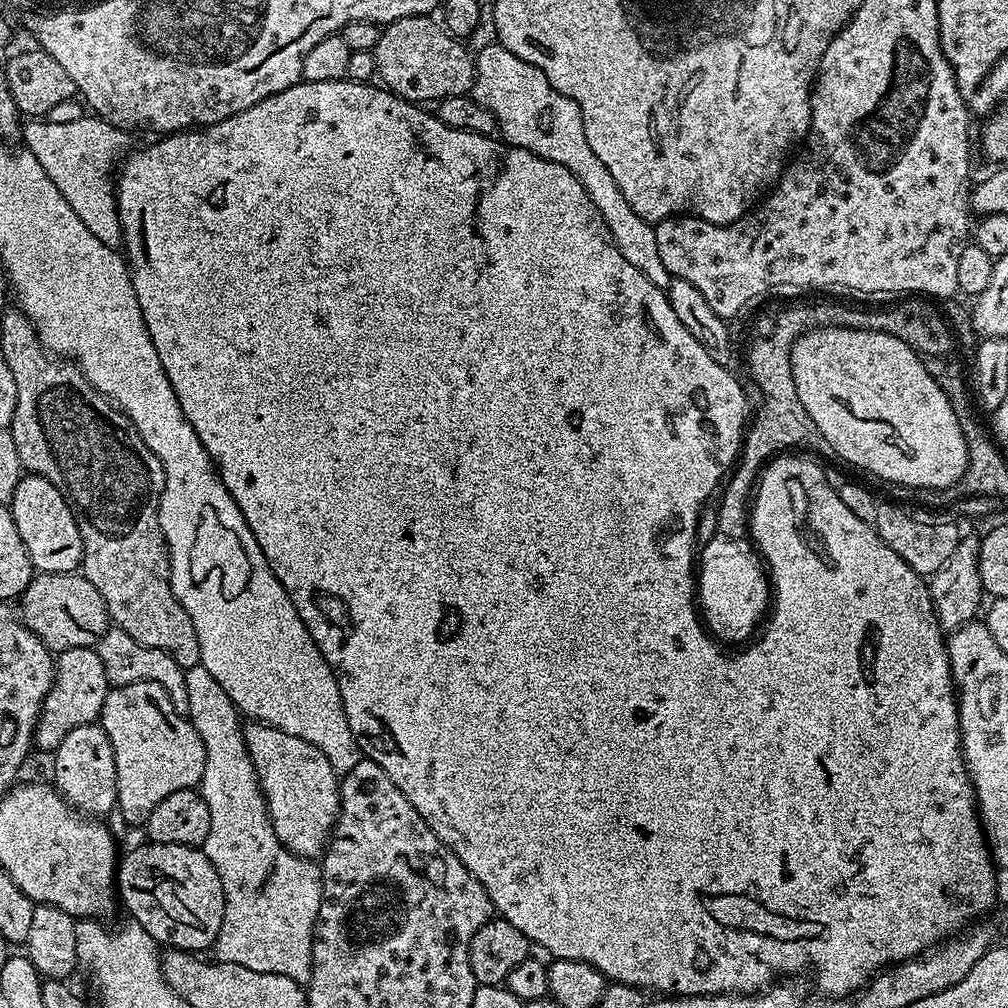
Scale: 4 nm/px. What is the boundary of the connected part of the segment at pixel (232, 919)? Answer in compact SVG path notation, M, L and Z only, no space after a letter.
M200 663L193 668L185 668L184 677L186 695L190 698L187 717L194 730L198 730L198 738L202 738L202 746L206 750L206 766L202 770L198 791L210 810L210 834L206 834L202 850L210 858L224 891L224 913L214 945L215 959L234 966L246 966L248 972L258 970L266 974L282 974L286 978L294 978L294 982L301 986L307 985L312 973L312 939L316 933L316 919L324 901L320 869L311 859L294 855L278 838L268 816L268 804L260 791L256 767L244 744L245 727L240 724L241 713L237 712L234 702L230 702L226 690L222 690L210 670Z

